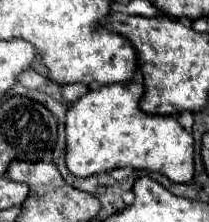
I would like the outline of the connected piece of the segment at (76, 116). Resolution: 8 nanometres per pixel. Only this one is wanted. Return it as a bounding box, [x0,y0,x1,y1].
[65,83,193,183]

